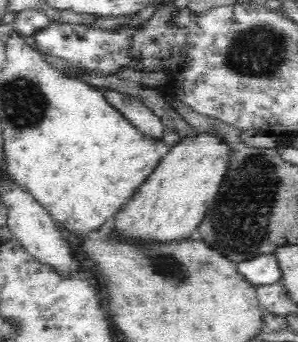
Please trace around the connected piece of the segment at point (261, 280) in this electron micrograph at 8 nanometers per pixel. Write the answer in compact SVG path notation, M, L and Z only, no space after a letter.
M274 254L256 256L253 260L239 263L238 271L257 287L270 287L282 280L281 267Z

